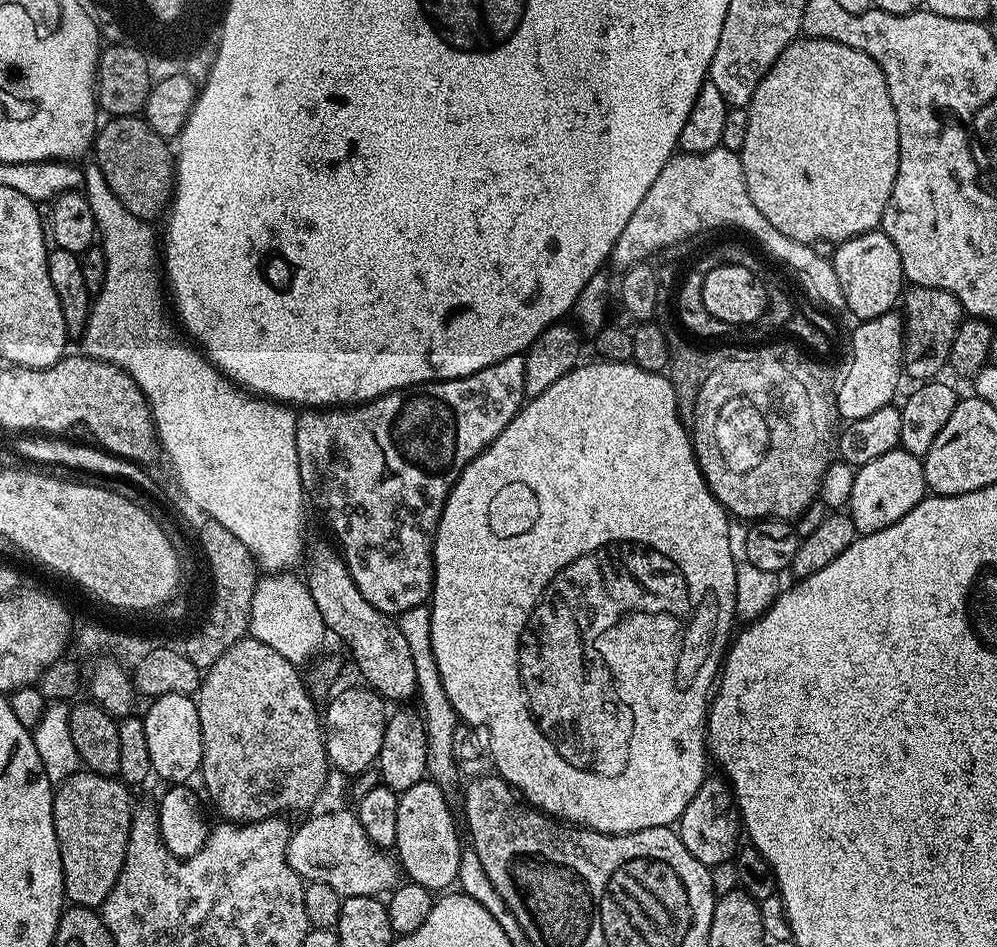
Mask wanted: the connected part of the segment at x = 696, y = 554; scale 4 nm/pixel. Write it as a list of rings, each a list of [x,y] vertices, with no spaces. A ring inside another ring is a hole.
[[[607,358],[597,359],[597,364],[584,364],[585,362],[577,363],[576,367],[570,369],[568,373],[562,378],[558,378],[558,382],[554,382],[554,386],[546,386],[546,390],[542,390],[542,394],[531,397],[521,407],[520,411],[516,413],[515,418],[505,426],[500,434],[492,439],[492,443],[485,447],[483,452],[477,453],[472,460],[467,461],[459,469],[458,475],[453,483],[453,486],[448,491],[448,496],[444,499],[444,508],[440,511],[440,518],[436,522],[436,531],[434,533],[434,543],[432,545],[432,567],[434,575],[432,577],[432,591],[430,593],[430,638],[432,639],[432,653],[434,654],[434,662],[438,666],[438,674],[442,678],[442,686],[446,692],[446,698],[450,700],[457,717],[463,723],[469,726],[479,726],[486,733],[486,743],[488,745],[488,755],[490,757],[490,764],[498,773],[500,779],[505,780],[516,789],[517,793],[527,803],[531,804],[537,810],[543,810],[547,815],[553,818],[559,818],[561,821],[567,822],[572,826],[587,826],[597,832],[606,832],[609,834],[623,834],[625,832],[637,832],[638,830],[646,830],[647,828],[667,828],[675,825],[679,821],[682,810],[686,810],[686,806],[690,806],[690,798],[694,798],[694,794],[698,794],[698,786],[702,786],[706,779],[704,773],[704,756],[706,760],[706,721],[710,711],[710,697],[714,692],[714,685],[718,680],[718,673],[722,667],[722,661],[726,655],[726,649],[730,644],[730,637],[733,635],[734,627],[732,628],[732,619],[737,619],[738,613],[736,611],[736,566],[737,561],[732,560],[732,536],[728,533],[728,520],[730,521],[729,513],[716,501],[716,493],[710,491],[708,483],[704,481],[704,476],[700,473],[700,464],[696,461],[696,453],[692,446],[689,429],[683,420],[680,419],[679,410],[676,408],[675,390],[667,375],[658,372],[647,372],[646,369],[638,367],[636,364],[628,360],[614,360]],[[589,444],[589,451],[584,456],[584,447]],[[596,452],[598,454],[614,454],[608,460],[614,460],[616,454],[626,454],[630,460],[636,460],[636,468],[630,470],[630,484],[628,484],[628,506],[626,508],[626,518],[638,518],[638,504],[646,502],[646,510],[642,512],[644,520],[610,520],[614,524],[614,528],[618,526],[616,532],[612,532],[612,538],[602,544],[592,548],[594,544],[590,542],[586,546],[586,542],[578,540],[578,530],[582,532],[582,526],[586,526],[582,520],[596,520],[596,508],[592,508],[592,504],[596,502],[596,490],[592,490],[592,480],[596,478],[596,470],[584,470],[584,460],[586,464],[596,466]],[[638,486],[642,486],[644,494],[642,498],[638,498]]]

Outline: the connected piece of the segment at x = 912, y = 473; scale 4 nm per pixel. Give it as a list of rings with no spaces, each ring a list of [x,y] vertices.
[[[896,447],[880,457],[874,458],[856,468],[854,490],[846,505],[847,515],[852,517],[857,533],[867,534],[890,526],[914,510],[926,495],[924,465],[921,457]]]

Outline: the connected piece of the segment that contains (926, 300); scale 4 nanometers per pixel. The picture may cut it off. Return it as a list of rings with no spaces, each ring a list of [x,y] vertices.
[[[912,286],[902,296],[904,302],[903,319],[906,321],[906,339],[902,344],[902,368],[916,379],[928,382],[937,375],[941,367],[947,365],[950,346],[962,319],[962,309],[954,294],[941,288]]]

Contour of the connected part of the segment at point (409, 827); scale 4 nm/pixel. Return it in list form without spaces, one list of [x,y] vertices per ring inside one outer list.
[[[425,778],[410,790],[398,796],[398,830],[394,852],[400,855],[399,867],[413,884],[421,884],[429,890],[448,890],[457,883],[459,860],[462,851],[460,836],[456,833],[456,820],[452,817],[449,797],[444,795],[439,783]]]

